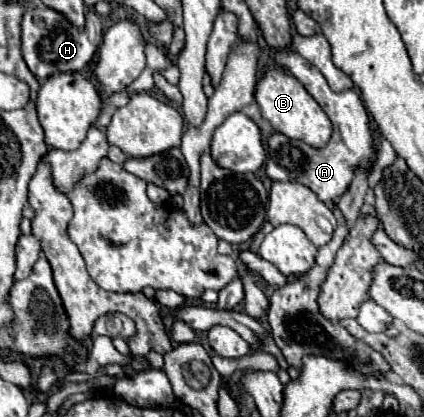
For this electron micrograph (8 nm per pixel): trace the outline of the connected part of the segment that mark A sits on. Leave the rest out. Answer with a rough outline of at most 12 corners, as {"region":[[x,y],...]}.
{"region":[[296,50],[274,60],[334,124],[322,150],[268,136],[266,176],[300,182],[324,204],[376,158],[356,90],[334,92]]}

